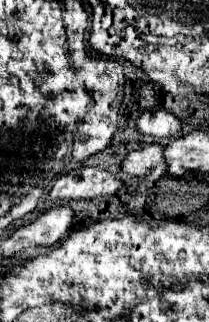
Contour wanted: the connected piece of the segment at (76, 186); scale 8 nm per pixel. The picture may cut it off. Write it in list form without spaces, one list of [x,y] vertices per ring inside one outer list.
[[[80,166],[72,168],[70,172],[62,174],[52,190],[50,198],[52,200],[64,200],[64,198],[96,198],[96,196],[106,196],[114,194],[122,188],[122,180],[118,180],[112,172],[106,168],[96,168],[96,166]]]

